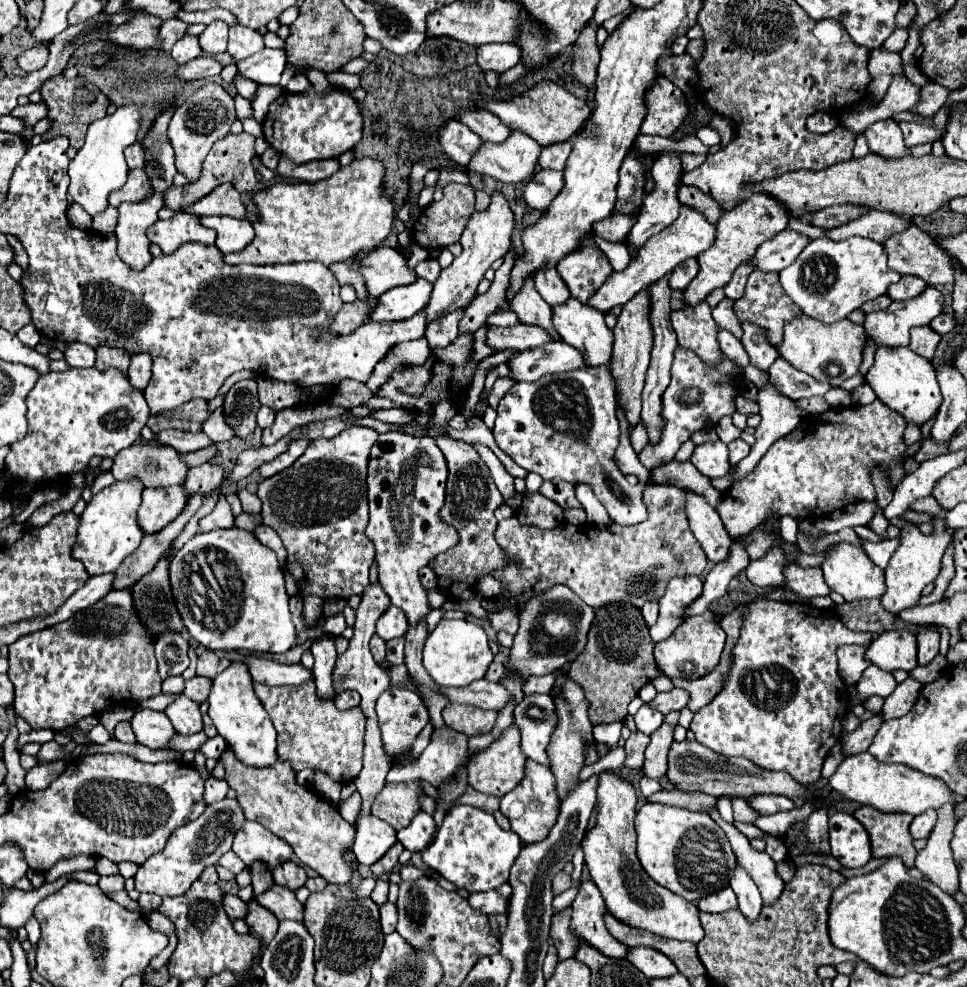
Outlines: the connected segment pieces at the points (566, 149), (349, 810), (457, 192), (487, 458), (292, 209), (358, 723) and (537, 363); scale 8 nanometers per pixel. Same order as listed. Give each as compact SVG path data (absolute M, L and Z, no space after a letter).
M560 142L560 144L550 144L546 148L542 148L540 156L538 156L538 164L542 168L550 168L550 170L564 170L566 158L572 150L570 142Z
M354 792L350 798L346 798L346 800L342 800L342 802L338 804L338 812L344 816L346 822L354 824L356 818L358 818L358 810L360 810L360 806L362 806L362 800L360 800L358 792Z
M450 182L444 186L444 198L424 208L420 218L414 222L414 240L424 248L446 248L460 240L460 234L466 228L466 222L472 216L472 212L474 212L474 188Z
M472 444L474 448L476 448L476 452L482 456L482 460L486 462L486 466L490 468L490 474L492 474L492 478L494 478L494 484L498 486L498 490L502 492L502 496L504 498L510 498L510 496L514 496L514 486L512 486L512 476L504 470L504 466L502 466L502 462L496 458L496 454L488 448L488 446L484 446L484 444Z
M360 158L354 160L348 166L342 166L336 174L332 174L326 180L308 184L274 184L266 190L260 190L254 194L254 206L258 208L258 218L252 222L254 226L254 240L240 252L222 254L226 264L254 264L254 266L266 266L266 264L288 264L288 262L308 262L316 260L326 266L334 262L346 262L352 260L358 252L376 248L392 230L392 218L394 218L394 206L384 196L384 166L382 162L374 158Z
M314 680L300 686L262 686L256 692L258 700L264 702L266 712L274 720L278 732L278 756L280 760L294 762L294 772L312 768L328 774L340 784L352 782L362 770L362 748L364 748L364 726L366 718L360 708L338 710L334 700L320 700L316 696Z
M550 342L514 354L508 362L508 378L514 382L534 382L544 374L578 370L584 366L582 354L566 342Z

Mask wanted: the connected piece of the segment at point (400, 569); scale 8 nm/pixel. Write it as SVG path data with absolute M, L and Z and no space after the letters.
M386 432L380 434L380 440L372 448L366 480L370 502L366 536L376 546L380 584L384 592L388 592L392 604L406 612L410 626L420 624L430 612L428 594L420 584L418 570L438 552L446 552L458 542L454 528L438 518L444 504L446 478L446 460L432 438Z

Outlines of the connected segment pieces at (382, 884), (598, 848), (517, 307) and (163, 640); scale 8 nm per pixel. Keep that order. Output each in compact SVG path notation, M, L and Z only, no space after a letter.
M378 878L378 880L376 880L376 888L374 888L374 892L372 892L372 900L374 900L378 906L388 900L388 880L386 880L386 878Z
M602 772L598 780L598 822L588 832L582 842L584 862L592 876L592 882L598 886L608 912L632 928L648 930L656 936L692 942L698 944L704 936L704 930L698 920L698 908L682 900L678 894L662 888L650 876L646 876L640 860L636 856L636 792L614 772Z
M526 280L522 290L516 294L516 298L510 304L512 312L516 312L518 320L522 324L534 324L540 328L546 328L546 332L552 332L554 340L562 340L558 332L554 332L552 324L552 308L542 300L542 296L534 288L534 280Z
M162 634L154 646L154 652L162 680L168 676L180 676L190 664L188 642L180 634Z

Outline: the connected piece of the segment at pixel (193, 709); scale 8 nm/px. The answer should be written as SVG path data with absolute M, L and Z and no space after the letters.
M178 696L166 710L164 714L168 716L172 728L176 730L176 734L196 734L202 730L202 714L200 714L200 706L186 698L186 696Z

